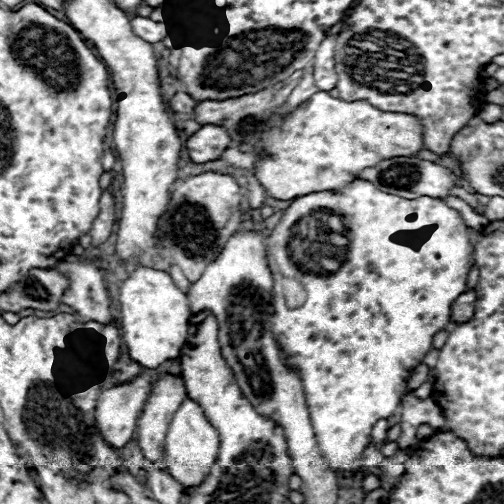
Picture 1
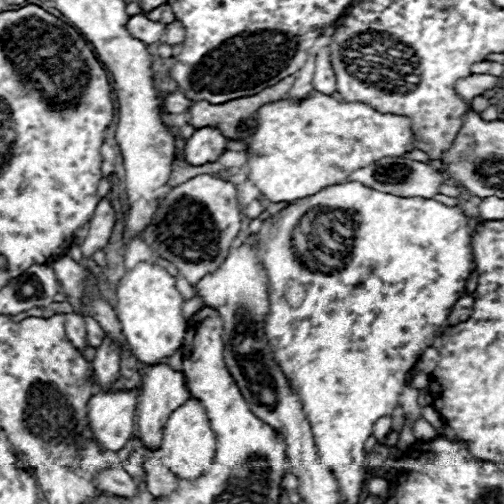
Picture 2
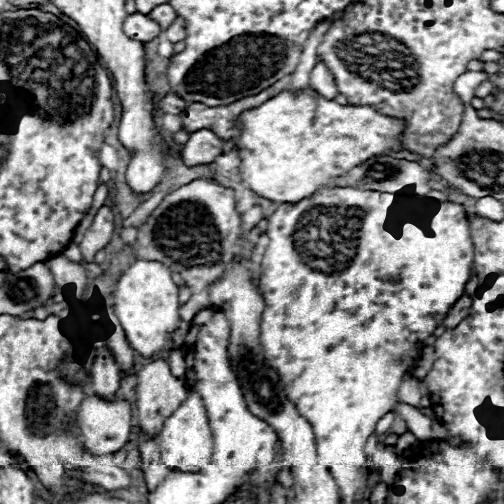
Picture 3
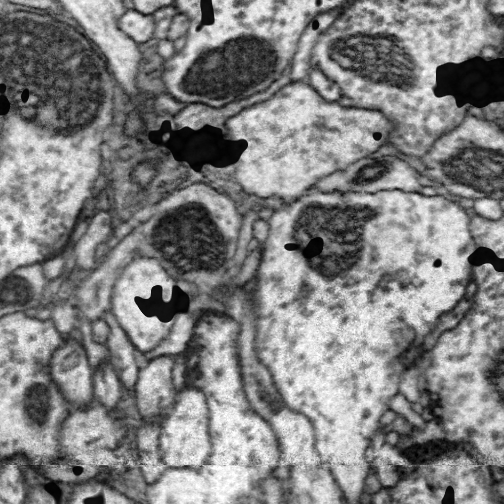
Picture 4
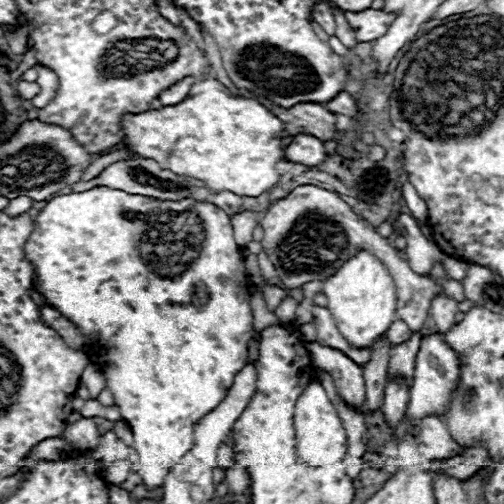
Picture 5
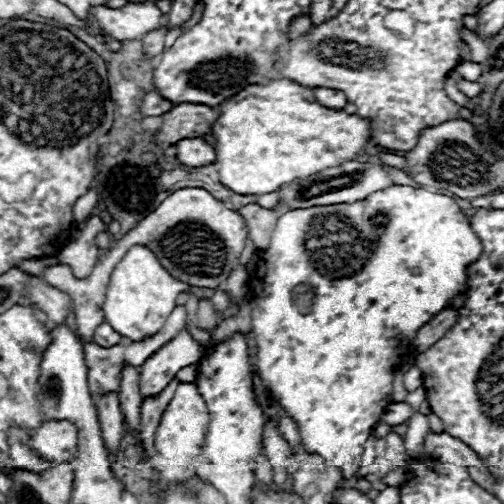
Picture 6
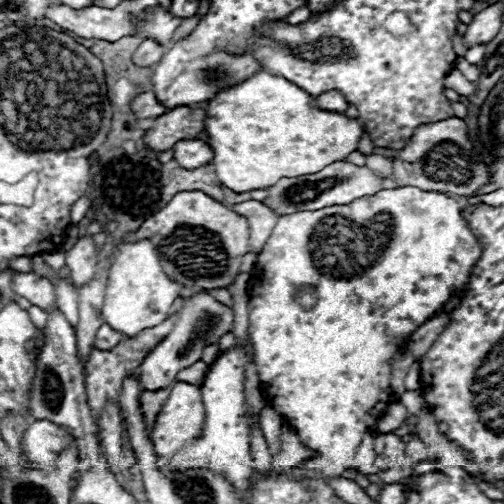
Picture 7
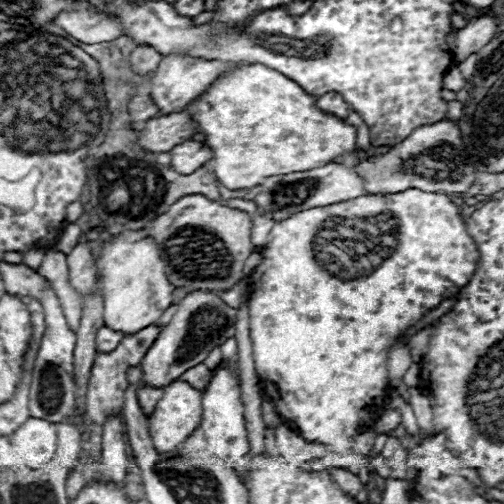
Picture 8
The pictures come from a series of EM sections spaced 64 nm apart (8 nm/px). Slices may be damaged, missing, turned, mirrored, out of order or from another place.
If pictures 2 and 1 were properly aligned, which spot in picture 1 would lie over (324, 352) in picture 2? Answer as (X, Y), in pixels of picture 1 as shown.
(324, 352)

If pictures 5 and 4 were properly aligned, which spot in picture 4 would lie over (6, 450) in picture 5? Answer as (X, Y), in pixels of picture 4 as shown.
(497, 450)

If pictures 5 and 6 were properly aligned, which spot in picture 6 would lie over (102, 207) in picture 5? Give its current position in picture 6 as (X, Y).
(401, 207)

